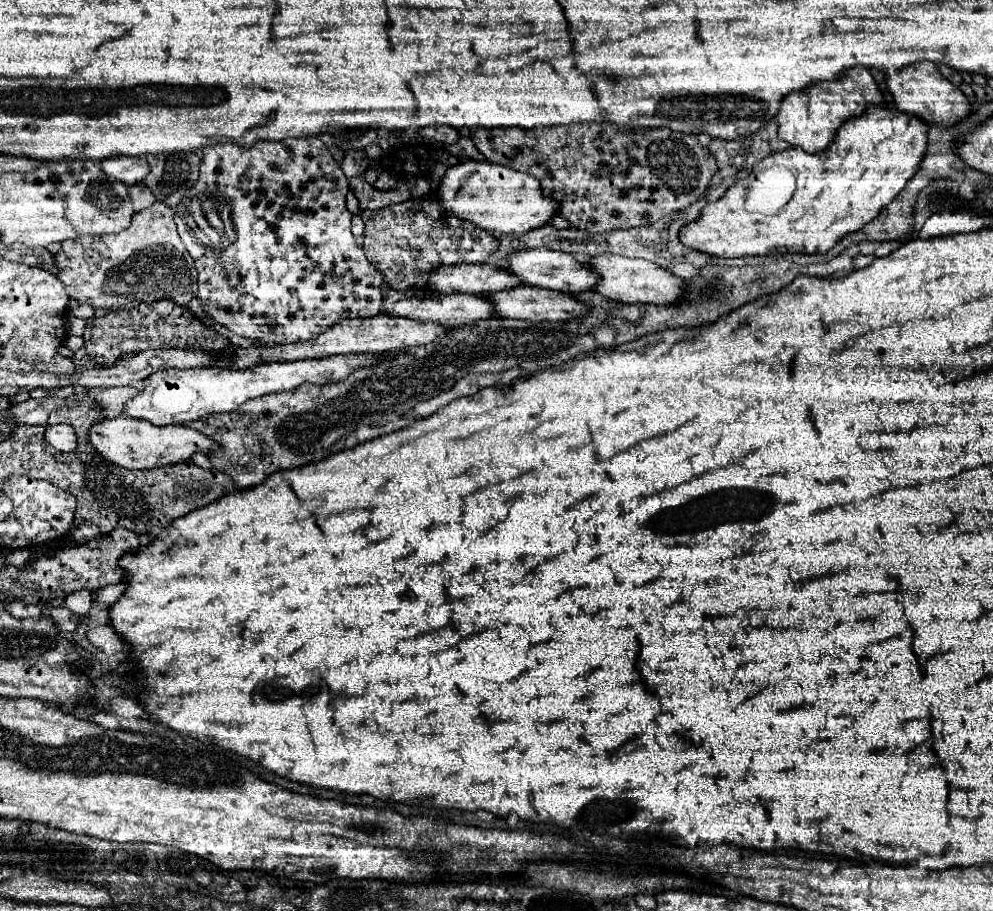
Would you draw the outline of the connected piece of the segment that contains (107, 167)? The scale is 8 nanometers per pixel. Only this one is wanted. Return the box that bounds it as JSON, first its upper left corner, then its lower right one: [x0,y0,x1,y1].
[100,157,148,185]

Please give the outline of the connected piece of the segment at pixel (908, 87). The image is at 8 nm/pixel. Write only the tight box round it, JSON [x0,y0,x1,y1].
[886,61,970,125]

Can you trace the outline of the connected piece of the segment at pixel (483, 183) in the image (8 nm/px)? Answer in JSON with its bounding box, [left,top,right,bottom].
[432,161,558,235]

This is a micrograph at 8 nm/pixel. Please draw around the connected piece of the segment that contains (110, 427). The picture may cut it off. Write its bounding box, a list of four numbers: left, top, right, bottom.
[88,415,218,469]

